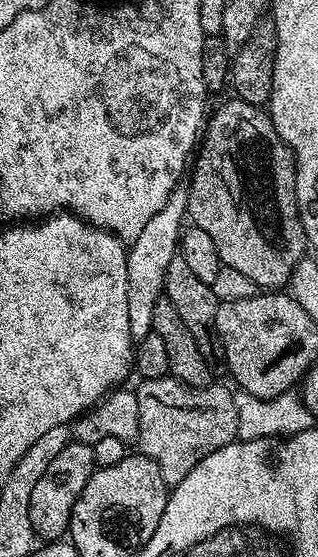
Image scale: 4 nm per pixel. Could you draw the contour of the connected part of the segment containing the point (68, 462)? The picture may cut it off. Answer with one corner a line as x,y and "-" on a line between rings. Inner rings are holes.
71,441
64,449
60,449
52,465
36,481
36,489
32,489
32,505
30,506
30,520
35,536
42,541
58,541
69,532
72,509
84,489
88,485
88,477
96,469
94,449
89,443

